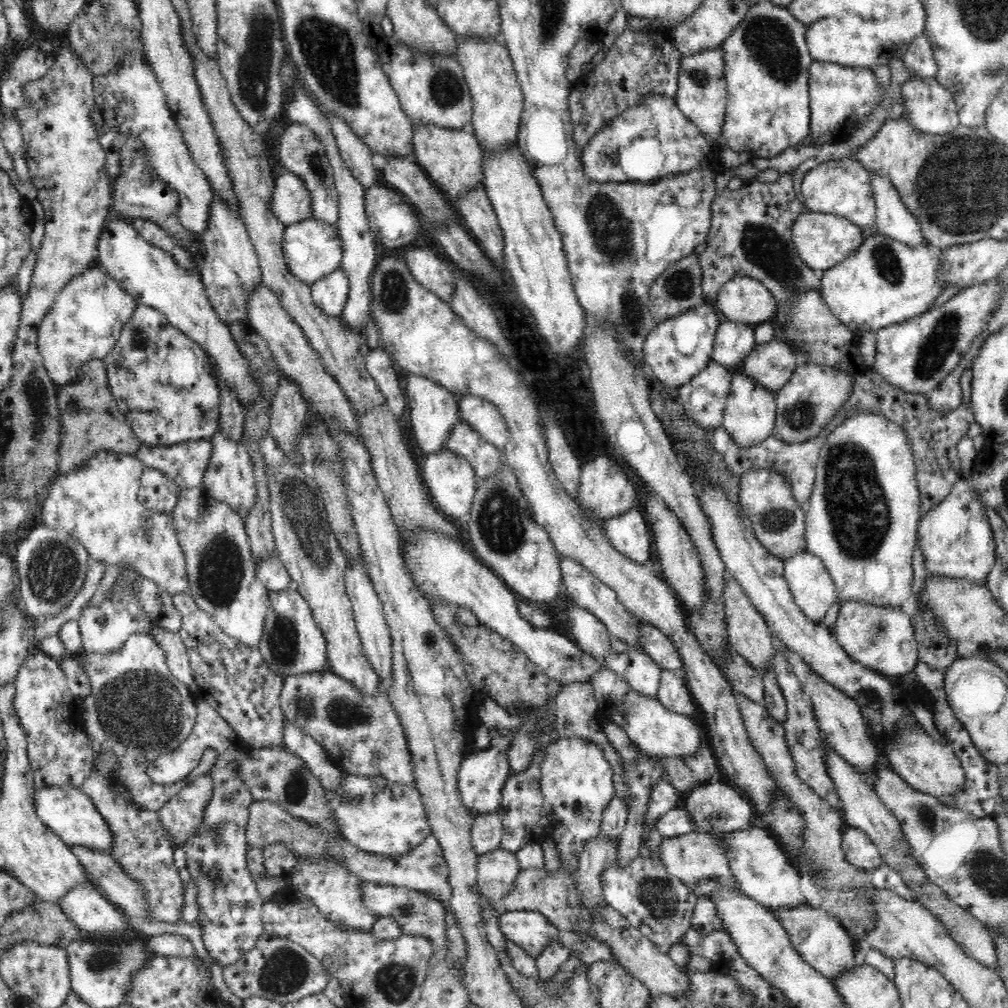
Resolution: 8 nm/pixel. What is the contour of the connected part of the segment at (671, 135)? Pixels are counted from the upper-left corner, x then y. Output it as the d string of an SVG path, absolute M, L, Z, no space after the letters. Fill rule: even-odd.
M648 93L634 106L629 106L624 112L612 119L612 122L603 126L581 149L582 171L586 177L600 183L626 182L626 174L618 164L618 148L622 140L632 138L656 138L662 144L664 164L662 164L662 178L688 170L707 167L706 156L712 152L712 145L690 122L675 100L658 93Z

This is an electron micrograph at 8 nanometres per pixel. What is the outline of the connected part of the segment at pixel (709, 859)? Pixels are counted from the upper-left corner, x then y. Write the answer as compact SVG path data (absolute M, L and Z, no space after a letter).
M694 830L677 837L664 837L660 843L657 857L672 877L682 880L699 898L713 893L720 887L722 889L730 887L730 889L741 891L740 885L729 867L725 850L723 850L723 842L719 835Z

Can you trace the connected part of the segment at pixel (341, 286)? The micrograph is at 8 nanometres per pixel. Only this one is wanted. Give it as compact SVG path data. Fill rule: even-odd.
M341 267L310 285L315 305L326 316L341 316L350 288L348 277Z

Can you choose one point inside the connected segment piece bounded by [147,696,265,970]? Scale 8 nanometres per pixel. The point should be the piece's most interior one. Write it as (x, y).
(230, 905)

